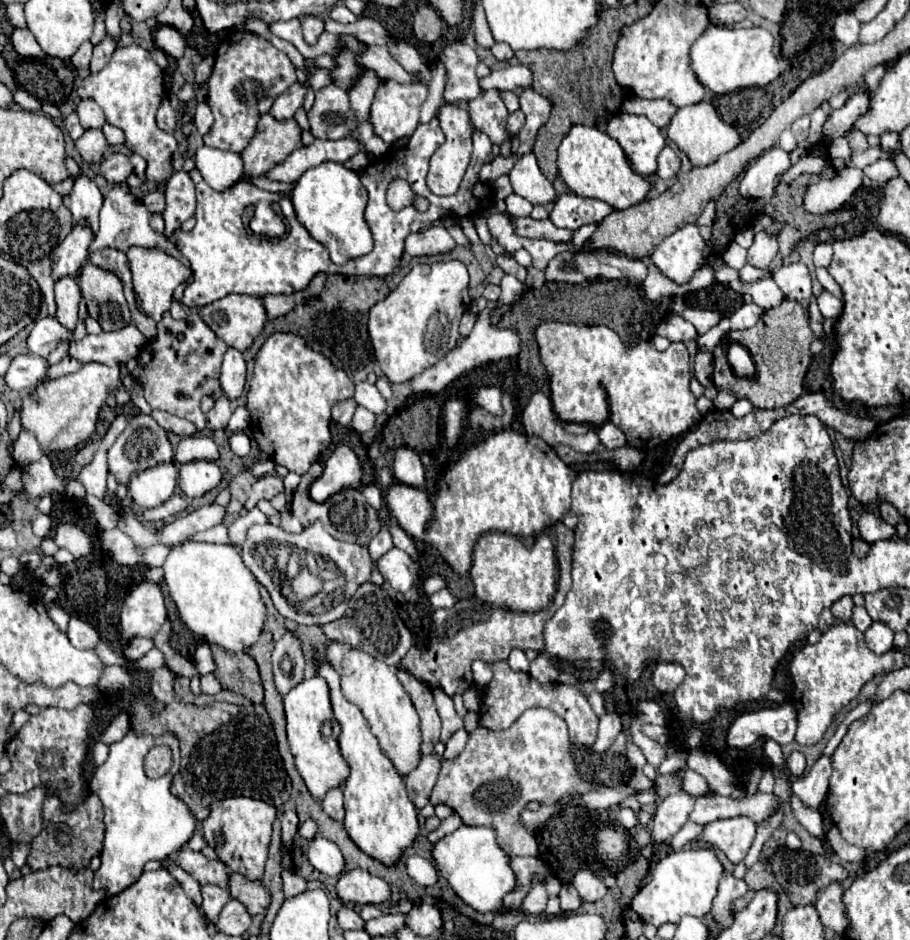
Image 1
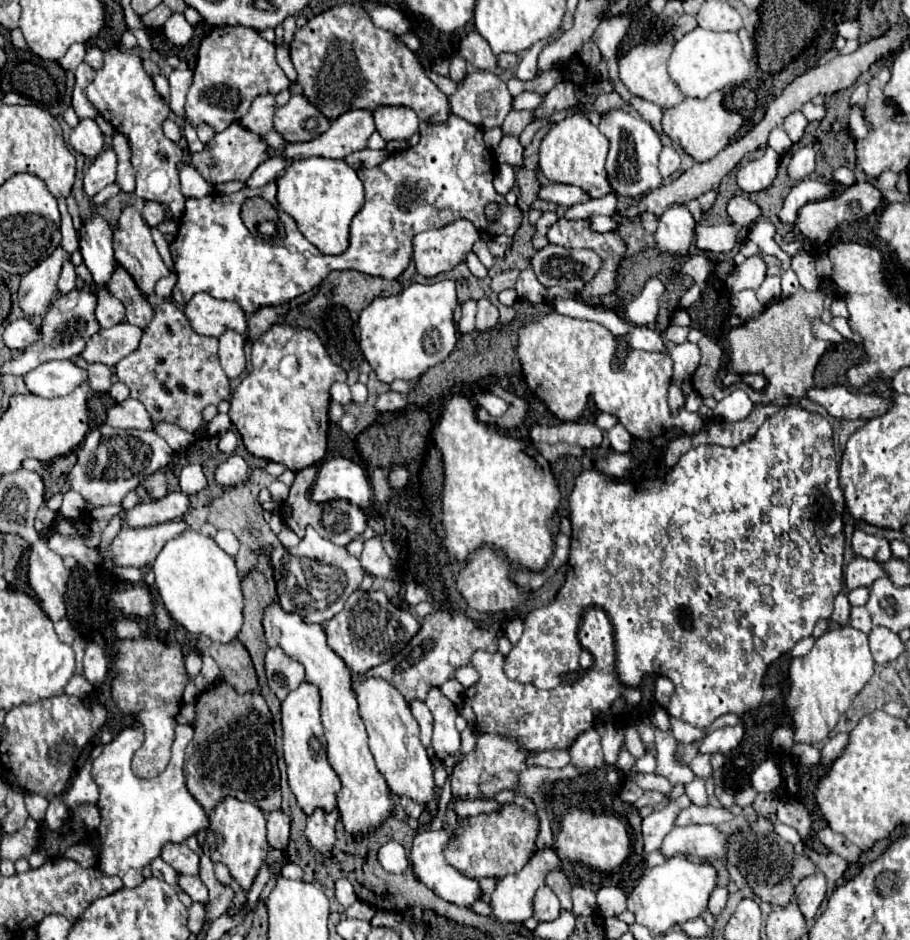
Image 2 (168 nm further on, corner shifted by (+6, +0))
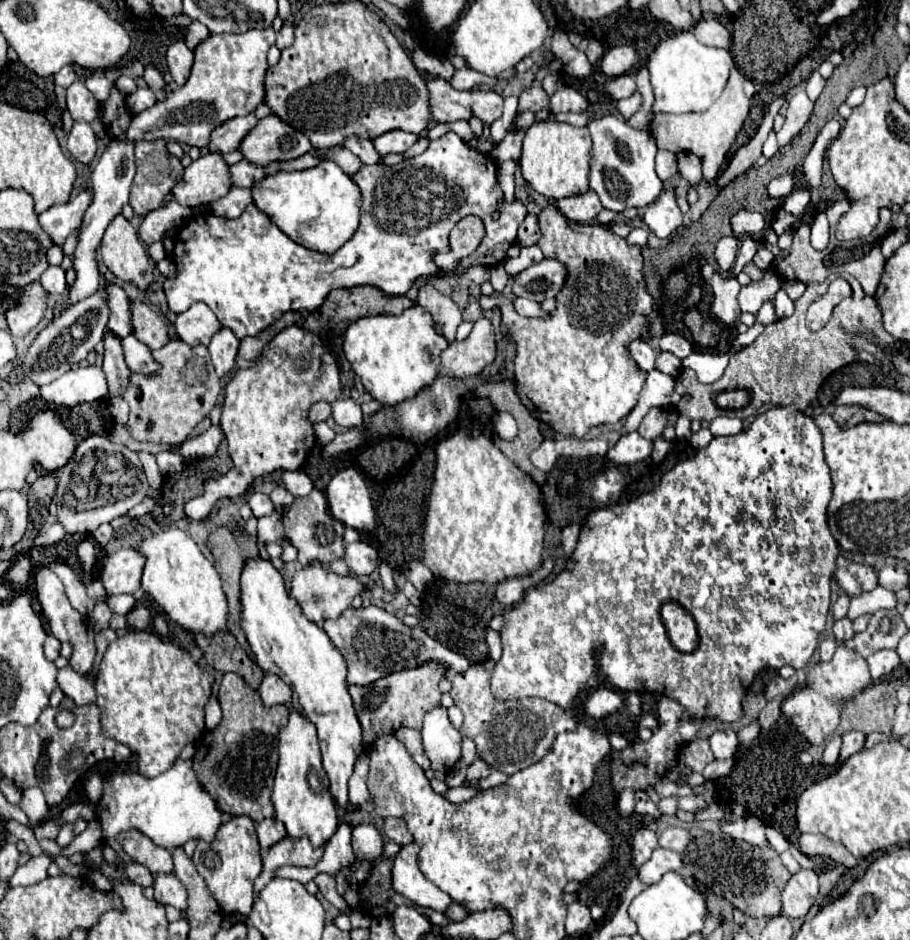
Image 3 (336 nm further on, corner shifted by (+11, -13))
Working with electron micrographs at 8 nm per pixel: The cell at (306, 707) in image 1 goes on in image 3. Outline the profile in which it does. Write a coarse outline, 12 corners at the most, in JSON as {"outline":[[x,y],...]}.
{"outline":[[295,707],[279,731],[271,799],[293,839],[321,847],[337,807],[315,725]]}

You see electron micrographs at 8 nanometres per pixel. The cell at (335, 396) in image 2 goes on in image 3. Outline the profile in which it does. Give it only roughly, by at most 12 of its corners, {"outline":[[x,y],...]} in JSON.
{"outline":[[315,403],[309,411],[313,423],[331,417],[331,403]]}

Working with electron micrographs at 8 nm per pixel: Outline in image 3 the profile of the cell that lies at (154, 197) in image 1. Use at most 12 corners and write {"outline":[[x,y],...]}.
{"outline":[[169,201],[145,215],[139,237],[151,245],[193,211]]}

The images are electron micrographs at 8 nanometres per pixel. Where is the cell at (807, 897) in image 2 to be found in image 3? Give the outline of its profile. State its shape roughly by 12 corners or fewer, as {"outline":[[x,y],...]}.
{"outline":[[813,869],[795,873],[783,891],[783,913],[807,915],[819,893]]}

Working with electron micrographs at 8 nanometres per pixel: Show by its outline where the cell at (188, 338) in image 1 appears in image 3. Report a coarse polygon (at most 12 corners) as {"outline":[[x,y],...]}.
{"outline":[[179,337],[121,391],[137,441],[177,445],[217,405],[209,351]]}

